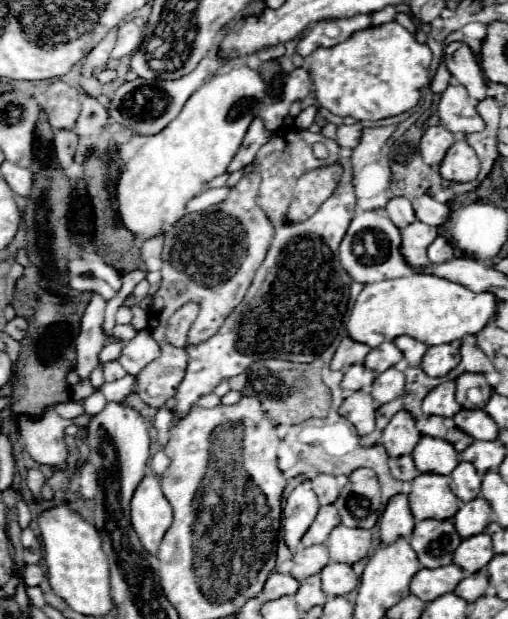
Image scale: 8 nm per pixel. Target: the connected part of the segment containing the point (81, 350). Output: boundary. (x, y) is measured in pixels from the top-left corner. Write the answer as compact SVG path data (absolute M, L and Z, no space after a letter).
M94 293L92 301L88 303L82 321L80 321L80 333L76 335L76 373L80 377L80 383L72 385L72 401L82 403L88 399L96 389L90 385L90 373L100 365L98 353L104 345L110 341L116 341L114 337L108 337L102 329L104 325L104 299Z

